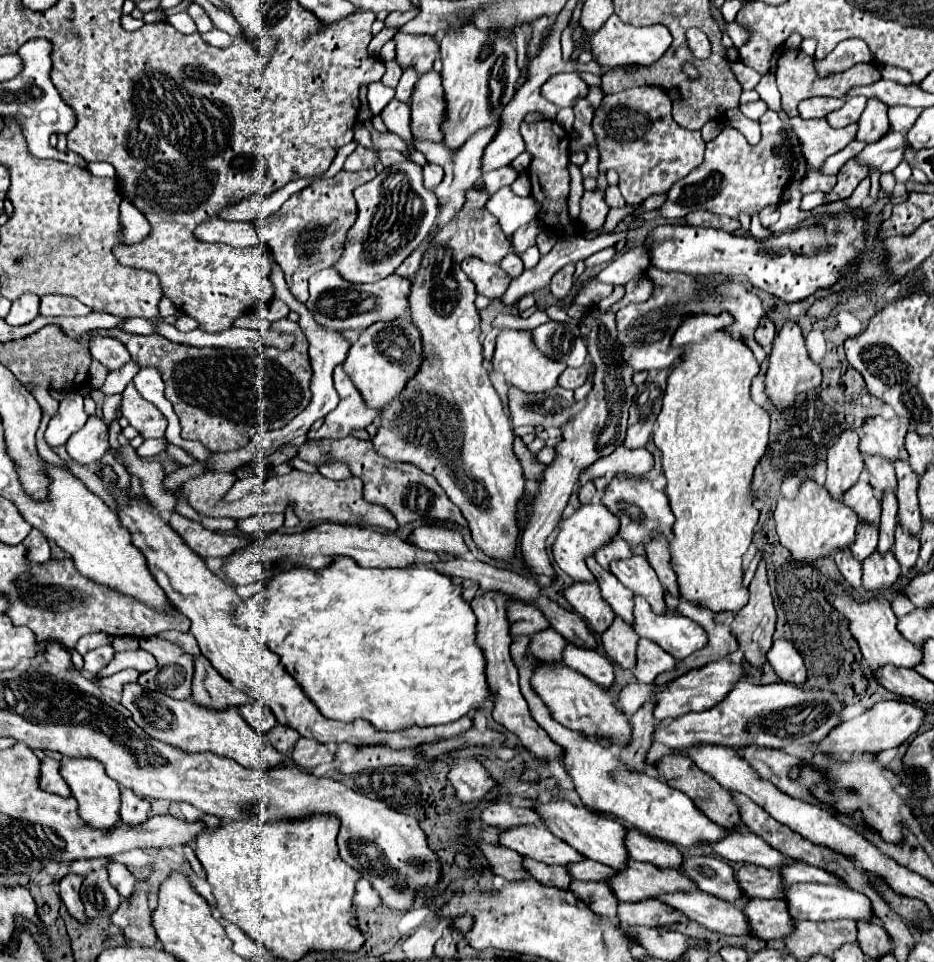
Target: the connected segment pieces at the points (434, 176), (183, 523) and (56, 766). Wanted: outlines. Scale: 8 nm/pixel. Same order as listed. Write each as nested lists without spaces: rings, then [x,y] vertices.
[[[432,163],[424,165],[424,185],[428,189],[436,189],[438,183],[442,181],[442,177],[444,177],[444,171],[440,165],[432,165]]]
[[[172,513],[170,523],[172,523],[172,529],[178,535],[182,535],[184,541],[188,543],[188,547],[192,551],[196,551],[202,559],[228,557],[228,555],[232,555],[232,551],[240,551],[246,547],[246,541],[242,537],[208,531],[200,523],[190,521],[178,513]]]
[[[44,757],[40,761],[40,787],[44,787],[44,791],[60,795],[60,797],[68,797],[68,785],[64,783],[62,775],[60,775],[60,761],[54,761],[50,757]]]

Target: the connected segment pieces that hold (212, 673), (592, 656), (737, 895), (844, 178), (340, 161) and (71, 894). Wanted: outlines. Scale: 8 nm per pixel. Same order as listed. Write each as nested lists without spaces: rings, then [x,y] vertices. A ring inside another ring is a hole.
[[[198,655],[194,665],[196,671],[192,681],[192,701],[210,709],[226,709],[230,705],[238,707],[248,703],[248,695],[238,691],[232,683],[228,683],[228,679],[220,677],[208,659]]]
[[[568,643],[564,649],[564,663],[568,667],[572,667],[574,671],[580,671],[584,677],[592,679],[594,683],[598,683],[604,689],[610,689],[614,683],[614,667],[598,651],[580,649],[580,647],[574,647],[572,643]]]
[[[706,855],[684,857],[682,871],[700,887],[700,891],[716,895],[724,901],[748,903],[748,897],[744,897],[736,885],[734,869],[724,859],[706,857]]]
[[[856,157],[848,159],[848,163],[845,163],[837,174],[836,187],[830,193],[824,195],[822,203],[828,205],[828,203],[834,203],[834,201],[848,199],[864,177],[868,177],[868,167],[856,163]]]
[[[352,141],[352,143],[348,143],[348,145],[344,145],[340,151],[338,151],[338,155],[336,155],[336,159],[334,159],[334,163],[330,165],[330,169],[322,175],[322,177],[332,177],[332,175],[336,175],[340,169],[342,169],[342,165],[344,165],[344,161],[346,161],[346,157],[356,149],[358,145],[356,145],[356,141]]]
[[[70,871],[66,877],[60,879],[60,897],[64,901],[64,905],[68,907],[70,915],[74,915],[78,921],[86,921],[84,917],[84,905],[80,901],[80,885],[82,885],[84,877],[82,875],[76,875],[74,871]]]

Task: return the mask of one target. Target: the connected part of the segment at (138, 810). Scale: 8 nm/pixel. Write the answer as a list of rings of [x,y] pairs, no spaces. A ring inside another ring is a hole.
[[[122,789],[120,801],[122,801],[122,805],[120,805],[122,821],[126,821],[130,825],[138,825],[150,817],[150,801],[144,797],[138,797],[134,791]]]

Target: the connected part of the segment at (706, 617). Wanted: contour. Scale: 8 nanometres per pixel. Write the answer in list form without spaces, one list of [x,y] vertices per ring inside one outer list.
[[[680,599],[678,607],[674,609],[678,615],[684,615],[684,617],[690,617],[694,619],[696,623],[700,623],[704,627],[704,631],[708,633],[708,645],[692,655],[688,655],[686,659],[678,661],[676,665],[676,671],[668,671],[660,677],[656,677],[656,683],[654,687],[664,687],[664,683],[670,683],[672,679],[678,679],[684,671],[690,671],[690,669],[696,669],[696,667],[704,667],[712,661],[718,661],[730,653],[734,653],[738,649],[738,639],[736,635],[732,635],[730,627],[728,625],[722,625],[722,623],[716,623],[714,621],[714,615],[698,605],[692,605],[684,599]]]

